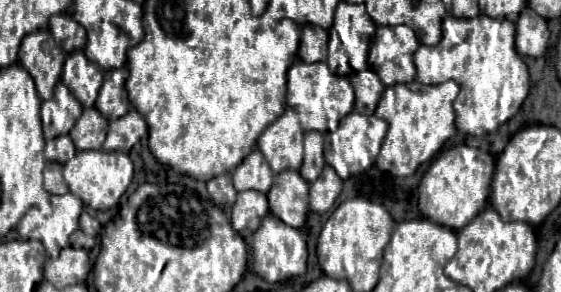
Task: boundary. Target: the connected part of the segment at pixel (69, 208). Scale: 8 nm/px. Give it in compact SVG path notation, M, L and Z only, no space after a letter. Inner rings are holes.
M74 194L52 196L52 214L46 220L38 220L38 210L30 210L18 224L18 234L24 240L40 240L47 256L56 258L68 244L68 236L78 230L78 218L82 214L82 200Z

